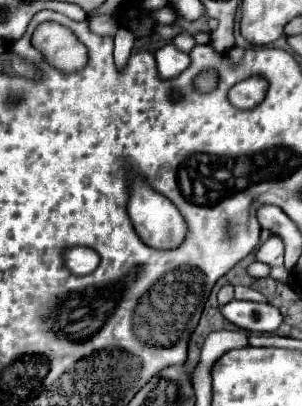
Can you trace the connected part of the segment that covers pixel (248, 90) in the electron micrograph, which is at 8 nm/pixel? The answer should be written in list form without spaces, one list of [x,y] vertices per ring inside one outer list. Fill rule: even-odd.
[[[252,75],[236,83],[228,91],[228,99],[238,109],[254,109],[264,101],[266,93],[268,93],[268,81],[262,75]]]

